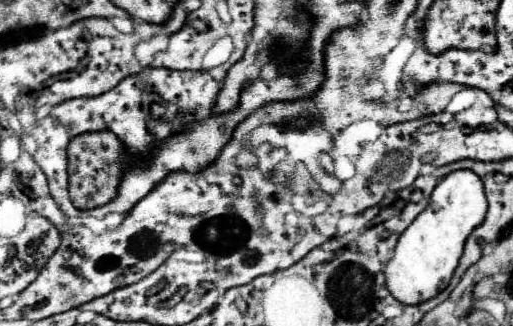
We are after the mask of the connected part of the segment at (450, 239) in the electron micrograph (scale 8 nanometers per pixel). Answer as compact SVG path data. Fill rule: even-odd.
M454 170L446 174L434 188L430 204L400 234L392 258L384 268L390 294L402 304L420 304L442 292L462 256L464 242L470 232L484 222L486 196L484 184L472 170Z

